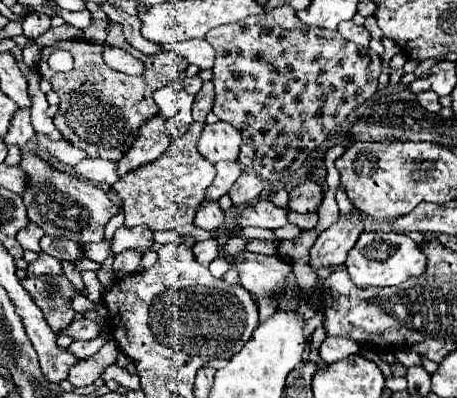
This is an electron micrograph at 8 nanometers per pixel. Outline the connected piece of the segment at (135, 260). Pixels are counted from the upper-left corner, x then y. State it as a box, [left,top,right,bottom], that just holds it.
[113,250,143,274]

